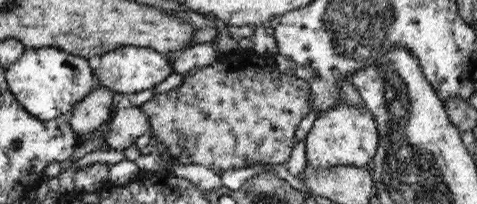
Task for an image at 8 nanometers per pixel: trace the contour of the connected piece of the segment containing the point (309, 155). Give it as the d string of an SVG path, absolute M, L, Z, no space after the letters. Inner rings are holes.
M341 103L334 110L328 110L328 112L318 116L313 124L305 140L307 165L310 165L312 169L336 166L370 167L372 158L376 154L376 148L378 148L378 131L376 131L373 116L366 109Z

